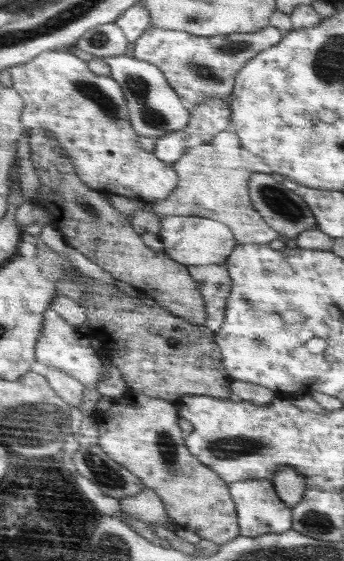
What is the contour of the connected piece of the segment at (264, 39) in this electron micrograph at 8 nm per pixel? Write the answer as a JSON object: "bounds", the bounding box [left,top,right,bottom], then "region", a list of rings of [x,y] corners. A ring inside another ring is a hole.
{"bounds":[129,26,284,106],"region":[[[150,26],[131,45],[129,54],[135,59],[155,64],[166,76],[167,83],[180,97],[198,106],[207,99],[228,99],[234,91],[235,79],[253,57],[260,51],[283,41],[284,31],[268,26],[254,33],[232,33],[200,37],[187,31],[172,31],[162,27]]]}

